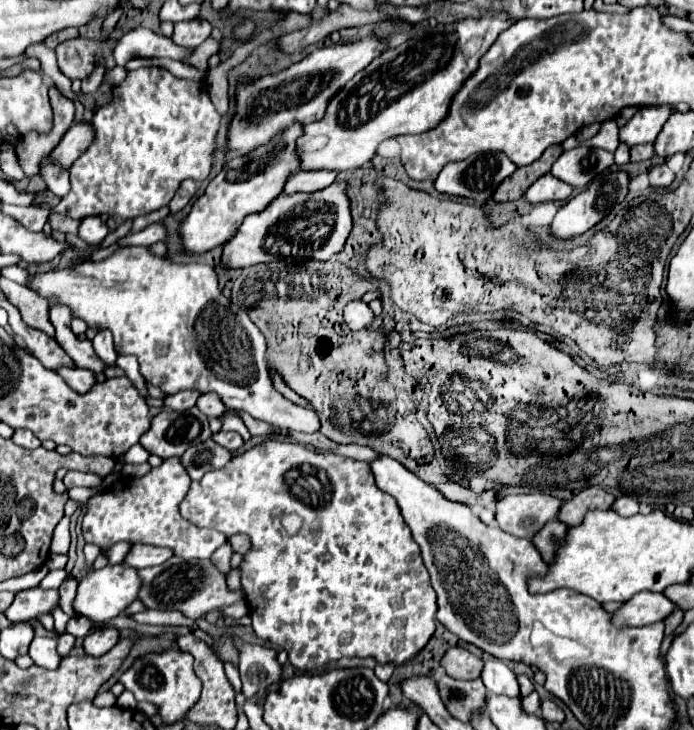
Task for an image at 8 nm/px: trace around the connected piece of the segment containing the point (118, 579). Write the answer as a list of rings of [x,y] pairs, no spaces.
[[[123,563],[119,565],[109,565],[109,567],[103,567],[99,571],[89,571],[81,577],[79,581],[79,587],[77,587],[77,597],[75,597],[75,613],[77,615],[85,615],[87,619],[93,619],[93,621],[109,621],[117,615],[121,615],[139,595],[139,589],[141,589],[141,577],[137,575],[137,569],[135,567],[125,567]]]

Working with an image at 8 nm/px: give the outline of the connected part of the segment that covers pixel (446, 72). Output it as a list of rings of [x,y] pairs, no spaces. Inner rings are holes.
[[[483,13],[479,21],[475,19],[463,19],[457,23],[449,25],[439,25],[435,29],[429,29],[427,33],[413,35],[405,43],[401,43],[395,49],[385,51],[377,59],[373,59],[359,75],[355,75],[343,91],[339,91],[329,107],[327,113],[321,121],[313,125],[305,125],[305,133],[297,139],[297,159],[299,159],[299,171],[319,171],[319,169],[329,169],[329,171],[351,171],[359,169],[365,163],[371,161],[375,155],[379,143],[383,139],[395,137],[395,135],[417,135],[425,133],[441,119],[445,119],[449,111],[449,103],[453,95],[461,89],[461,83],[477,69],[479,59],[485,55],[485,51],[495,43],[497,35],[505,31],[509,25],[515,21],[509,19],[507,15],[489,15]]]

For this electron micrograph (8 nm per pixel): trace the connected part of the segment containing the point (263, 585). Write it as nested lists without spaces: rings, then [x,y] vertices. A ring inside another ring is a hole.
[[[271,437],[271,439],[265,439],[263,443],[255,445],[253,449],[235,455],[235,459],[229,463],[229,467],[209,471],[203,475],[201,481],[191,483],[191,489],[185,495],[185,499],[181,501],[179,511],[181,511],[183,519],[187,519],[189,523],[193,523],[197,527],[211,527],[211,529],[225,533],[227,537],[237,535],[237,533],[245,533],[251,537],[253,547],[249,553],[245,553],[245,559],[241,563],[241,569],[243,569],[241,587],[247,595],[253,629],[259,639],[283,647],[289,653],[289,661],[297,669],[313,671],[313,669],[319,669],[319,667],[323,667],[331,661],[337,661],[341,657],[367,657],[367,655],[375,657],[377,663],[393,661],[395,665],[401,665],[407,659],[411,659],[417,651],[421,651],[427,645],[427,641],[431,639],[431,635],[435,633],[435,611],[437,611],[435,591],[429,581],[429,571],[423,565],[421,551],[419,551],[417,543],[413,541],[411,531],[405,525],[395,499],[389,493],[383,493],[375,485],[373,471],[371,471],[369,463],[365,463],[365,461],[355,461],[355,459],[341,457],[341,455],[327,453],[327,451],[315,451],[301,443],[291,443],[285,439]]]

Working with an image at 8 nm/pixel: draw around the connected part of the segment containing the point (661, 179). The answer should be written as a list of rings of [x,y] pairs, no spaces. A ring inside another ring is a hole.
[[[665,163],[663,165],[655,165],[649,171],[651,187],[667,187],[667,185],[671,185],[673,179],[675,179],[675,173]]]

